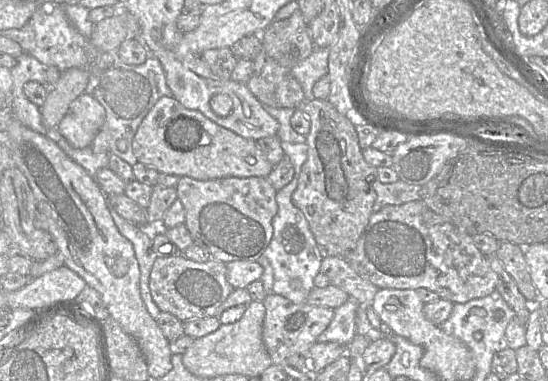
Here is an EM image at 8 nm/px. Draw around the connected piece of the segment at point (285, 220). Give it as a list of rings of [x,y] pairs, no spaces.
[[[285,141],[281,142],[281,146],[292,162],[294,177],[289,184],[276,192],[278,211],[272,220],[273,236],[263,255],[269,260],[273,268],[272,293],[285,297],[294,304],[306,304],[309,293],[315,288],[314,279],[320,272],[324,256],[304,214],[292,202],[292,194],[297,188],[302,166],[308,157],[308,146],[306,143]]]

